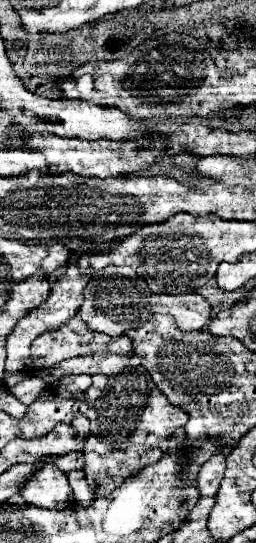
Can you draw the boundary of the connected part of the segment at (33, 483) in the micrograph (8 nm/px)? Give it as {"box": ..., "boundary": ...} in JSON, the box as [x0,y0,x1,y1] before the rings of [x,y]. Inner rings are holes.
{"box":[20,463,72,509],"boundary":[[[44,463],[20,489],[20,495],[28,505],[44,509],[66,509],[72,499],[66,473],[54,463]]]}

